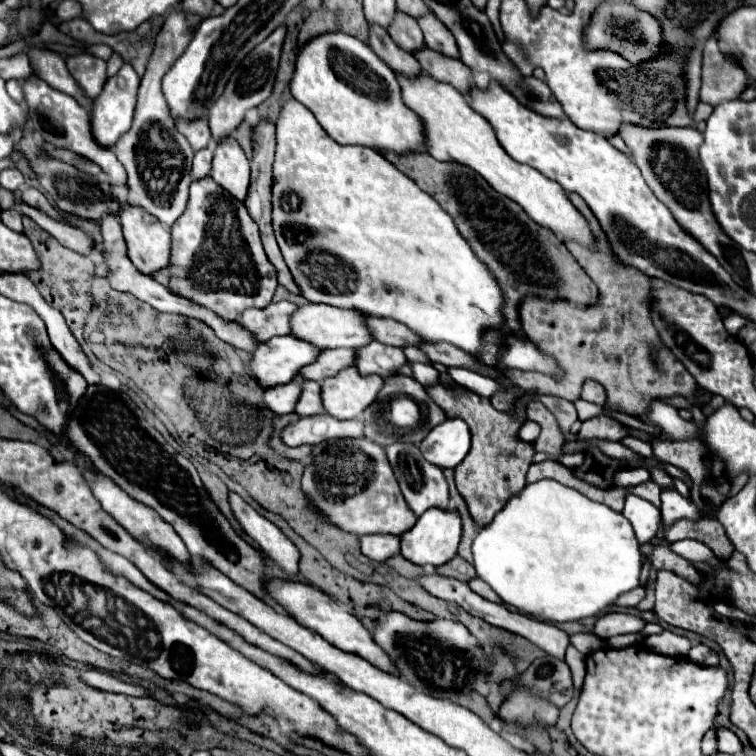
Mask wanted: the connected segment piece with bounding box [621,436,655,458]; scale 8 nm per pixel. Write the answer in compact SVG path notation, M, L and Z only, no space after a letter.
M627 436L621 440L621 443L644 458L655 458L651 445L648 442L644 442L643 440L634 438L633 436Z

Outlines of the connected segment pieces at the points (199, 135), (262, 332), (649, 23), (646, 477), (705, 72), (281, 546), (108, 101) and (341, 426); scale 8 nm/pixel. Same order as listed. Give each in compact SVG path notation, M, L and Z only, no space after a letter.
M202 118L202 120L176 120L176 128L178 128L178 132L182 132L188 138L188 142L194 150L206 148L212 140L210 126L206 124L206 118Z
M272 302L266 308L250 308L242 314L240 324L256 334L260 342L274 336L290 334L290 316L298 310L292 302Z
M606 2L594 14L594 22L586 32L586 44L588 48L610 48L628 58L630 62L644 62L654 58L658 50L662 52L664 38L660 34L658 20L648 12L636 10L632 4L626 2Z
M630 468L619 471L614 476L614 486L636 486L651 480L650 473L645 468Z
M712 36L704 46L700 100L718 106L722 100L734 100L746 88L746 72L742 66L720 50L718 38Z
M230 492L228 496L230 508L234 518L240 522L242 530L260 544L262 552L286 574L296 576L298 574L298 560L300 552L298 548L282 534L276 524L272 524L268 518L258 514L248 502L244 502L238 494Z
M126 62L116 76L108 78L104 90L94 102L92 134L98 144L112 146L132 124L140 76Z
M330 414L300 418L282 432L282 440L288 446L318 444L332 438L362 438L362 436L364 436L362 420L334 420L334 416Z

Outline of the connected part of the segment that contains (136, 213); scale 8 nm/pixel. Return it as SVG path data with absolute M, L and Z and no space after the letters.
M122 202L122 212L118 214L122 220L122 228L124 228L124 238L128 244L128 256L132 260L132 264L142 272L142 274L152 274L156 270L162 270L168 266L170 262L170 230L160 224L160 220L156 216L150 216L144 208L138 206L130 206L128 202Z

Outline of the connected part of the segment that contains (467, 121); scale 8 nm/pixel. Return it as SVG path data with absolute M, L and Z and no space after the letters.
M428 74L418 76L414 80L398 76L398 82L402 86L406 106L412 108L426 124L426 146L430 156L434 156L436 160L454 160L466 164L468 168L474 168L474 172L478 172L498 194L520 204L524 212L532 216L534 222L542 224L544 228L550 228L560 240L564 242L572 240L586 248L594 248L596 240L592 236L590 224L578 212L578 208L568 200L564 188L558 182L552 182L546 176L542 176L538 170L512 160L498 142L490 122L486 122L486 118L474 112L472 106L466 102L462 94L458 94L456 88L438 82Z

